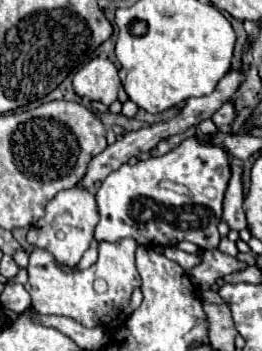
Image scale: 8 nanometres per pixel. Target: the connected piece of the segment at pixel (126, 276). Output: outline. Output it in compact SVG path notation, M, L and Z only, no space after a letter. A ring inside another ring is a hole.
M125 238L119 242L97 242L97 262L89 266L83 272L63 272L57 266L57 260L51 252L43 248L35 248L29 254L29 280L25 284L25 290L31 294L33 310L39 314L57 314L57 316L69 316L83 326L107 326L111 320L115 320L121 310L129 304L131 294L135 288L141 286L141 276L135 268L135 250L137 242L133 238ZM95 278L103 278L107 282L107 292L97 294L93 290Z

